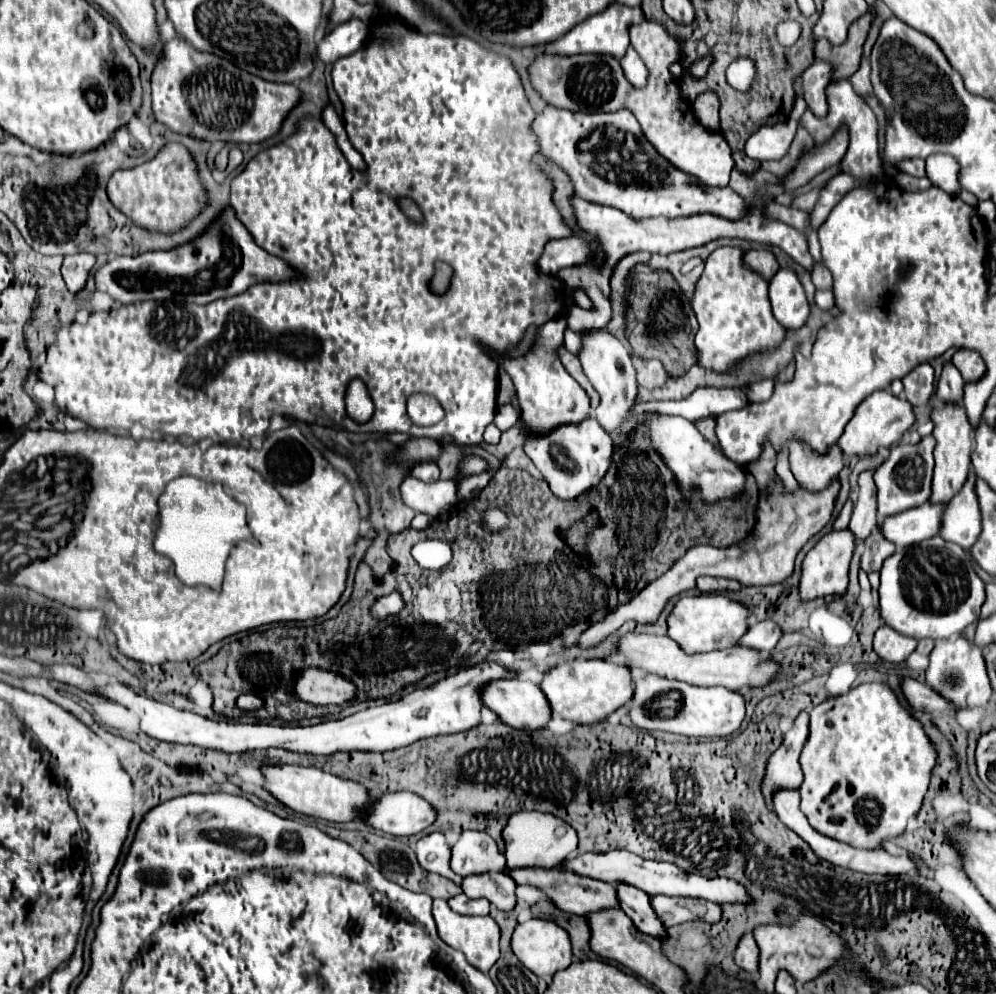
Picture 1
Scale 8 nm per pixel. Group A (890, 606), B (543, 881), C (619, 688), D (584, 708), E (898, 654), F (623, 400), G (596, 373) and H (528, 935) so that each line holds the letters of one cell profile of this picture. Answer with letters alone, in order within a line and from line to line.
A
B
C D
E
F G
H

